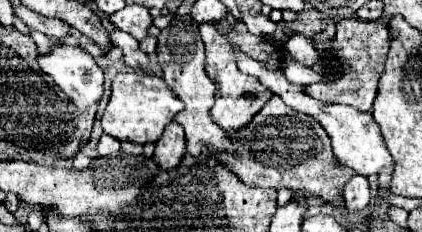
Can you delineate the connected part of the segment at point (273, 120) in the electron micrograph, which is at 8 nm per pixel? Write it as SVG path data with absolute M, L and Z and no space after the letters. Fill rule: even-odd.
M278 95L256 113L250 125L236 131L236 137L228 137L234 145L234 151L212 149L212 157L226 165L238 179L250 187L272 187L272 189L290 189L294 195L322 197L336 209L344 209L344 185L352 179L354 171L338 165L330 137L314 121L314 117L290 109ZM240 133L240 139L238 139Z

